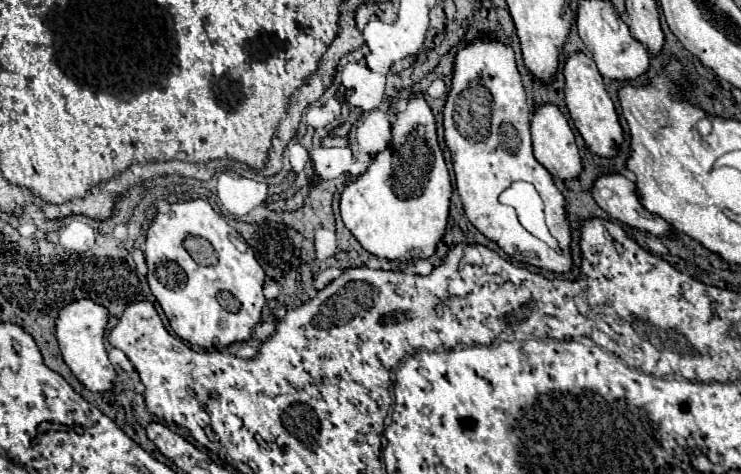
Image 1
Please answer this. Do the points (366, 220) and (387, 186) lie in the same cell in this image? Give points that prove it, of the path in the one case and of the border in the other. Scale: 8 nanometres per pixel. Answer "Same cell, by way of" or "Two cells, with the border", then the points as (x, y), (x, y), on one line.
Same cell, by way of (378, 204)

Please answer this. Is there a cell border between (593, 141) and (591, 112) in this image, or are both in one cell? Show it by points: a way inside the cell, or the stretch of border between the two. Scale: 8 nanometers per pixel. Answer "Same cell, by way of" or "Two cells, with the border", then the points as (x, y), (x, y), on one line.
Same cell, by way of (585, 130)

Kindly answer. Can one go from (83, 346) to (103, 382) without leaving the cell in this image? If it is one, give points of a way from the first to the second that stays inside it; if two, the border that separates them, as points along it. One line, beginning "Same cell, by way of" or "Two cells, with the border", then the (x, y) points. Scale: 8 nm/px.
Same cell, by way of (92, 365)

